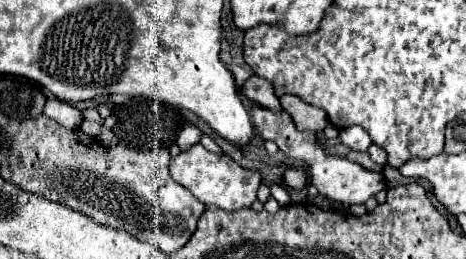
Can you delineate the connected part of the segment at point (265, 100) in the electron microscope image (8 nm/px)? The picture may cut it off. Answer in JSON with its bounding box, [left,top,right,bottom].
[240,75,282,113]

